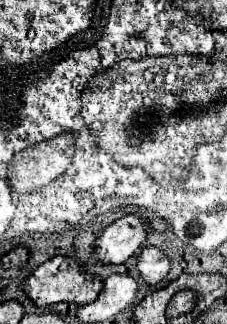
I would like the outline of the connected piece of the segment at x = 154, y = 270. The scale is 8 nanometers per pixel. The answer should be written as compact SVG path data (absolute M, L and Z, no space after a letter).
M146 246L140 256L138 256L138 270L140 270L140 276L150 284L158 284L160 280L164 280L170 272L170 258L156 246Z

